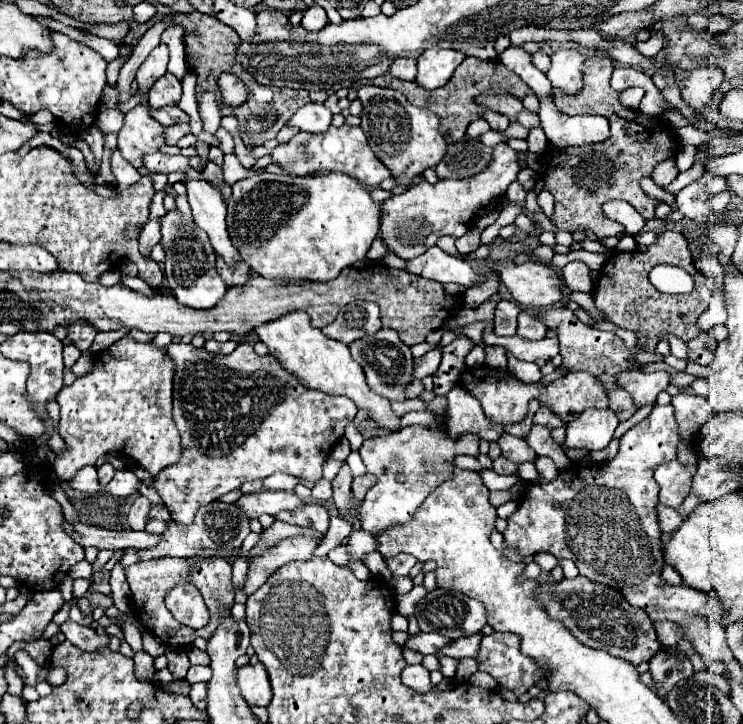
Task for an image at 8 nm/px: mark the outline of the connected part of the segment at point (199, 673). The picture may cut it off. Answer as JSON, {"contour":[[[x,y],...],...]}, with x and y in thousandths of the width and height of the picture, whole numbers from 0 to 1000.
{"contour":[[[258,919],[252,927],[249,939],[254,939],[257,945],[262,942],[276,942],[276,939],[284,939],[285,925],[283,920]]]}

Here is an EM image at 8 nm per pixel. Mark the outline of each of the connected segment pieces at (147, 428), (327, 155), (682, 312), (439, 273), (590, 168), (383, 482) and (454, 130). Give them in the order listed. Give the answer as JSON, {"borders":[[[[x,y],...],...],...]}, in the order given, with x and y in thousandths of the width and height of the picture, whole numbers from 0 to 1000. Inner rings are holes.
{"borders":[[[[176,464],[128,489],[120,517],[106,519],[77,544],[82,561],[79,599],[90,622],[77,630],[71,649],[79,663],[96,663],[104,649],[128,644],[139,627],[171,627],[203,657],[230,644],[244,630],[241,597],[230,577],[233,497],[206,472],[182,472]]],[[[462,171],[459,177],[445,174],[435,188],[424,188],[424,185],[416,185],[416,182],[402,182],[386,199],[373,202],[365,210],[365,215],[378,232],[389,235],[397,243],[424,240],[429,235],[462,238],[462,240],[480,243],[483,249],[489,249],[497,257],[510,257],[518,246],[526,243],[526,238],[521,238],[515,224],[510,218],[505,218],[505,213],[499,210],[499,204],[494,199],[494,191],[491,191],[491,185],[483,174],[467,174],[467,171]]],[[[890,320],[884,323],[884,331],[871,345],[852,345],[852,348],[825,348],[817,362],[809,370],[809,384],[803,384],[798,409],[803,425],[833,453],[852,456],[857,461],[857,470],[868,470],[871,483],[882,483],[890,464],[906,461],[917,467],[919,472],[933,470],[943,461],[938,450],[938,439],[952,428],[952,417],[960,409],[960,401],[954,392],[960,384],[941,376],[933,365],[933,354],[927,345],[927,337],[917,320]],[[882,365],[900,365],[914,367],[922,376],[927,376],[935,387],[935,401],[930,406],[890,406],[876,390],[873,376]]],[[[591,340],[577,343],[572,351],[548,359],[545,373],[559,381],[569,381],[575,387],[585,387],[594,392],[612,390],[620,395],[647,395],[655,381],[645,381],[639,373],[634,373],[634,365],[629,359],[610,356],[599,351]]],[[[795,77],[793,83],[787,83],[787,119],[785,119],[785,124],[777,133],[755,133],[750,124],[744,124],[744,138],[747,138],[750,149],[755,155],[760,155],[760,157],[809,157],[809,160],[817,160],[822,166],[822,188],[820,188],[820,193],[814,193],[809,199],[779,202],[779,204],[744,204],[744,207],[736,207],[728,215],[731,235],[725,238],[725,243],[734,249],[734,262],[739,262],[747,271],[747,312],[750,312],[750,318],[774,320],[774,318],[787,315],[787,318],[801,320],[801,326],[806,331],[817,329],[817,326],[836,326],[838,318],[841,318],[836,309],[822,307],[820,301],[812,298],[809,285],[817,276],[833,273],[833,276],[847,279],[868,304],[876,304],[882,298],[879,290],[882,290],[882,282],[887,276],[873,273],[863,262],[860,249],[863,249],[863,243],[876,243],[882,227],[895,221],[895,218],[900,218],[900,215],[906,215],[910,209],[908,188],[890,186],[890,171],[892,169],[887,163],[868,160],[868,157],[863,157],[857,152],[849,155],[847,149],[836,146],[833,127],[822,124],[822,119],[820,119],[822,99],[825,99],[825,86],[820,83],[820,77]]],[[[596,586],[591,588],[545,588],[540,597],[491,608],[483,622],[494,652],[507,660],[507,669],[494,680],[489,699],[483,702],[486,729],[510,738],[529,724],[553,718],[564,696],[591,669],[610,660],[612,630],[645,630],[645,602],[626,599],[607,605]]],[[[629,77],[629,80],[618,88],[618,94],[615,94],[612,102],[607,105],[607,110],[604,110],[599,119],[588,122],[588,124],[564,122],[564,116],[534,110],[534,108],[529,108],[529,105],[521,99],[521,105],[510,105],[510,108],[505,108],[505,110],[485,110],[483,113],[478,113],[478,116],[468,123],[468,137],[471,140],[482,137],[480,122],[491,116],[537,124],[537,127],[542,127],[542,133],[548,133],[548,138],[550,138],[553,144],[567,146],[567,149],[569,149],[569,146],[572,146],[572,149],[580,149],[580,155],[585,155],[585,157],[591,160],[591,185],[602,193],[602,199],[604,199],[604,196],[607,196],[607,199],[618,196],[618,193],[626,188],[626,177],[629,177],[637,166],[647,163],[647,157],[653,155],[653,149],[645,146],[645,144],[639,141],[639,133],[645,133],[645,130],[650,130],[650,127],[690,127],[693,133],[704,135],[704,127],[709,127],[707,113],[699,110],[696,102],[690,102],[688,97],[682,97],[672,83],[650,86],[650,83],[637,80],[637,77]]]]}

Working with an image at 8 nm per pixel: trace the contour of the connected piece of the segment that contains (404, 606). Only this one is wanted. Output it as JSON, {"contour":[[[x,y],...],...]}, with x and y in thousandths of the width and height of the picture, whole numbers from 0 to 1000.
{"contour":[[[563,808],[557,809],[550,819],[533,823],[534,845],[545,852],[557,851],[559,834],[568,829],[573,820],[571,809]]]}

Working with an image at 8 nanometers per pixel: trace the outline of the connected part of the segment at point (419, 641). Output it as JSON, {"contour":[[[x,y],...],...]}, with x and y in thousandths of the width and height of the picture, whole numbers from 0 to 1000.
{"contour":[[[559,876],[559,878],[550,878],[548,887],[542,890],[545,895],[550,898],[559,898],[559,901],[567,901],[567,903],[588,903],[591,895],[596,895],[596,890],[602,890],[604,884],[596,881],[596,878],[583,878],[583,876]]]}

